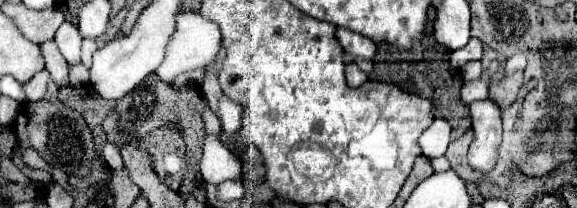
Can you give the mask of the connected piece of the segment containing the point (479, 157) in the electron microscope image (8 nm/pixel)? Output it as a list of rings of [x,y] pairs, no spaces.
[[[487,98],[469,104],[469,118],[475,132],[475,140],[469,148],[469,162],[475,170],[487,172],[495,164],[501,142],[501,110],[493,100]]]

